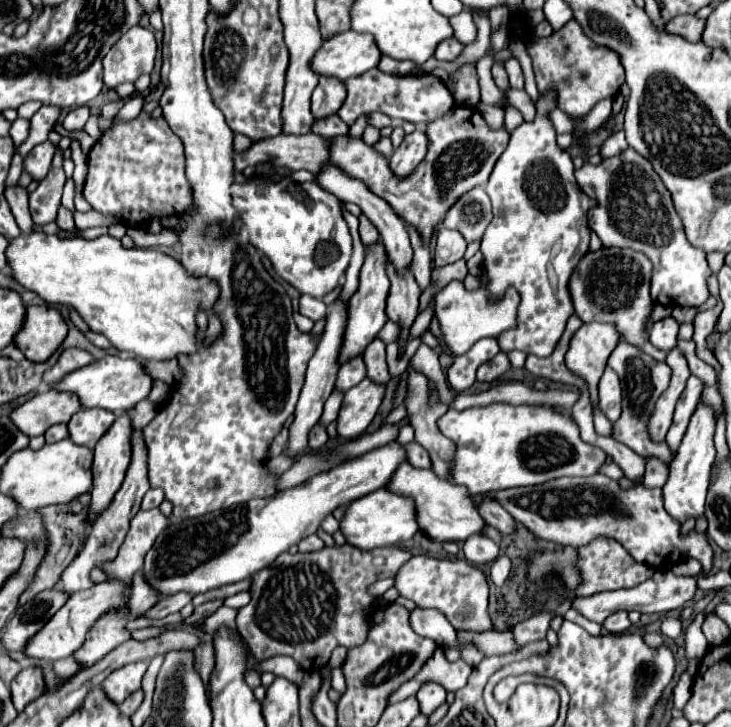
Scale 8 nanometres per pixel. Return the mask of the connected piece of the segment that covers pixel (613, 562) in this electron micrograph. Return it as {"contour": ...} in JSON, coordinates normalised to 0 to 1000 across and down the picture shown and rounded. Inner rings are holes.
{"contour":[[[818,740],[802,754],[791,754],[791,781],[796,787],[799,801],[791,806],[791,820],[810,820],[824,812],[848,812],[848,809],[867,809],[876,801],[892,795],[895,784],[884,781],[881,776],[867,773],[867,768],[843,746],[832,740]]]}

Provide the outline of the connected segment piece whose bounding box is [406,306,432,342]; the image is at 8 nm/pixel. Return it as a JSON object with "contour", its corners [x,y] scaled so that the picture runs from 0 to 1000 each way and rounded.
{"contour":[[[591,421],[583,424],[575,435],[569,435],[569,440],[566,440],[564,451],[561,451],[561,459],[558,459],[558,468],[555,468],[555,470],[564,470],[566,465],[572,465],[572,462],[585,451],[588,440],[591,440]]]}

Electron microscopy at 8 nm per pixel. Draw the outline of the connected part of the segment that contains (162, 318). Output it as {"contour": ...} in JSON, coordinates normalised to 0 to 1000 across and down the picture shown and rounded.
{"contour":[[[47,319],[38,325],[25,325],[14,330],[8,344],[16,380],[36,396],[49,402],[55,410],[71,418],[96,418],[109,435],[120,443],[123,454],[142,459],[153,476],[161,481],[183,484],[197,498],[227,498],[238,495],[246,487],[265,487],[274,468],[274,454],[268,446],[268,429],[285,429],[285,451],[276,462],[279,473],[298,468],[304,448],[301,435],[290,432],[290,418],[301,410],[301,396],[285,380],[257,380],[252,366],[219,344],[194,344],[194,341],[170,341],[164,330],[153,325],[134,325],[129,330],[79,330],[77,325],[63,325]]]}

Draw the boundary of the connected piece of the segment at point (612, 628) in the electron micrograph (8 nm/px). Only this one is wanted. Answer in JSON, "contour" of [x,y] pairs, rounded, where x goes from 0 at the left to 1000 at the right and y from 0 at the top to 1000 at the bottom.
{"contour":[[[843,842],[837,847],[829,850],[826,856],[826,864],[837,872],[851,872],[862,864],[862,853],[859,853],[859,842]]]}

